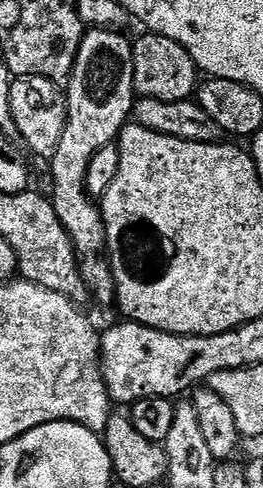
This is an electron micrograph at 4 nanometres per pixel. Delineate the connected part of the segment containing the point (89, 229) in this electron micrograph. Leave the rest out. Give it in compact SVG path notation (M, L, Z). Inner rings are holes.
M95 27L87 30L80 41L80 49L76 53L74 72L68 80L66 97L66 124L60 137L60 145L56 145L54 158L49 160L50 175L54 178L54 195L52 202L56 209L56 217L60 217L60 225L68 233L74 251L78 255L78 272L86 286L89 298L95 299L102 307L113 308L116 303L116 285L110 272L110 264L106 258L106 230L102 224L102 212L95 200L86 194L86 178L88 177L88 161L104 149L104 145L115 142L123 127L131 122L136 102L132 85L132 49L133 42L125 39L123 32L108 27Z

